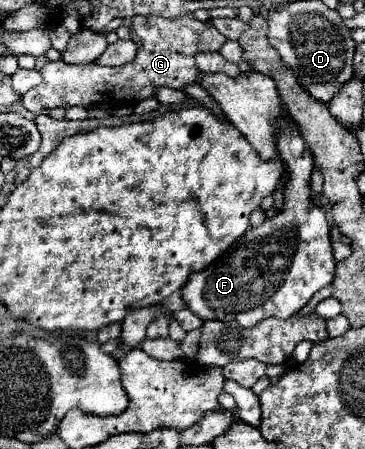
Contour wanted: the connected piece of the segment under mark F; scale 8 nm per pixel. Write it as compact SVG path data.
M290 119L278 123L278 149L286 167L284 207L262 225L250 227L226 253L216 259L216 265L192 273L188 283L180 289L186 307L202 321L236 321L242 327L252 327L266 317L288 319L298 313L310 297L332 283L336 259L330 243L330 223L326 213L314 205L310 179L312 179L312 153L308 151L300 129Z

